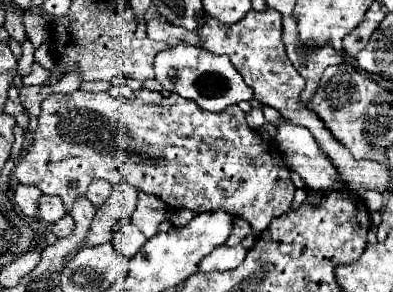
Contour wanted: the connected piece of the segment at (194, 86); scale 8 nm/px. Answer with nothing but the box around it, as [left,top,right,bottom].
[155,43,253,113]

